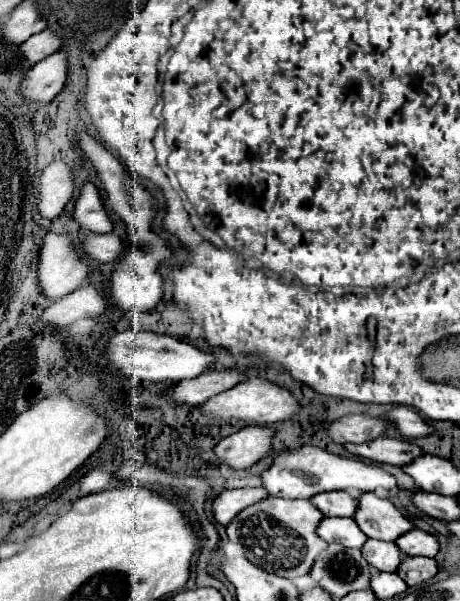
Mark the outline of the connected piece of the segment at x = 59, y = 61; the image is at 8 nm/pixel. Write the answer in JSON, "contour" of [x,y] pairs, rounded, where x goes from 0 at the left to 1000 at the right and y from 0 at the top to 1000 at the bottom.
{"contour":[[[122,85],[117,92],[78,105],[48,138],[48,155],[74,168],[113,168],[143,138],[148,128],[148,88]]]}

